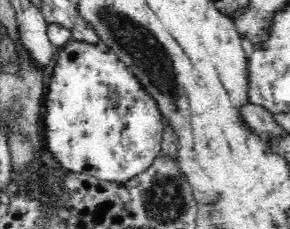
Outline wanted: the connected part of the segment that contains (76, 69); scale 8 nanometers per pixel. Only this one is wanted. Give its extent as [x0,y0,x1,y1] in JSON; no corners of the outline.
[47,41,166,182]

